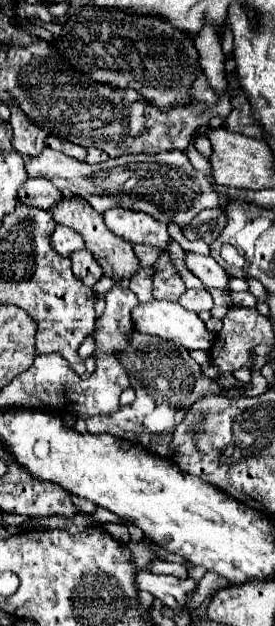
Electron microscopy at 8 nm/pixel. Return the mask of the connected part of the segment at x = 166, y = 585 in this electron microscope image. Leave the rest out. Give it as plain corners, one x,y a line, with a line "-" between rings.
139,571
135,575
135,587
149,591
153,597
161,599
163,605
179,609
183,607
187,593
195,589
195,581
179,579
175,575
155,575
151,571

